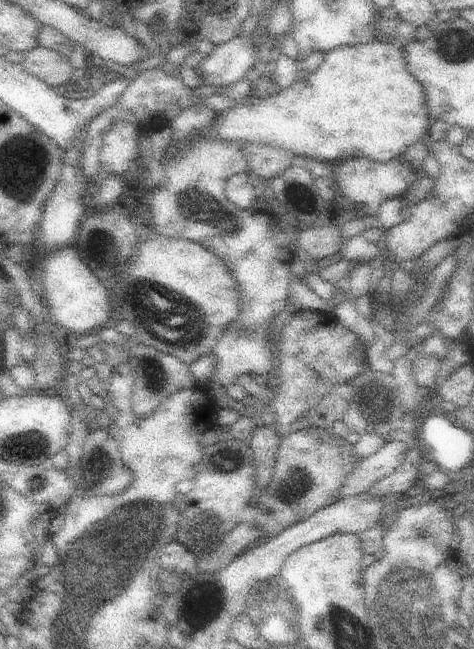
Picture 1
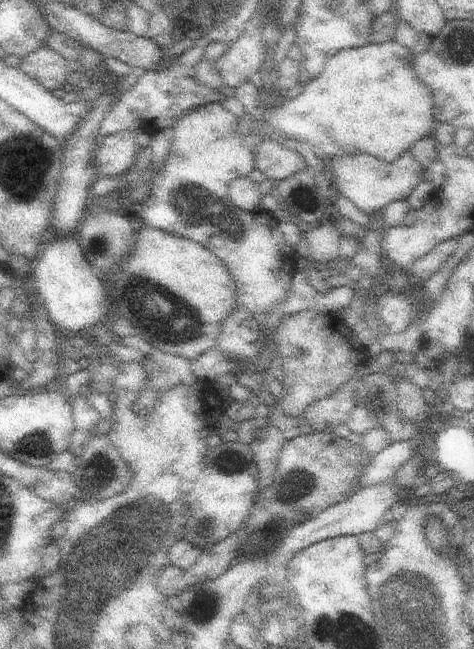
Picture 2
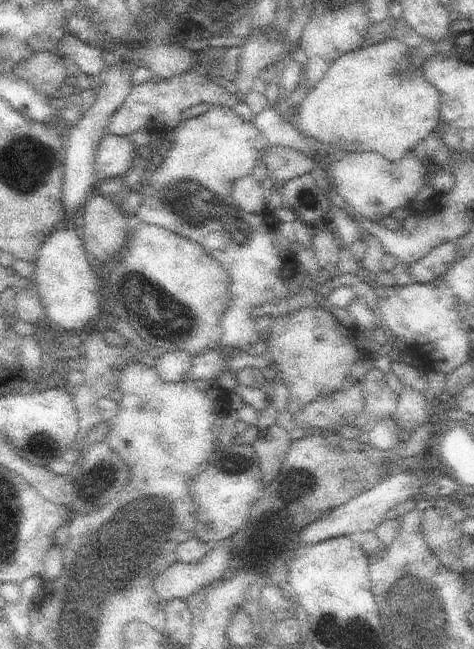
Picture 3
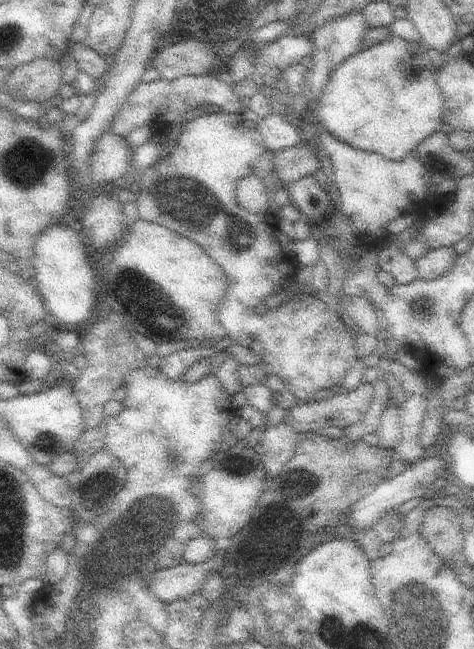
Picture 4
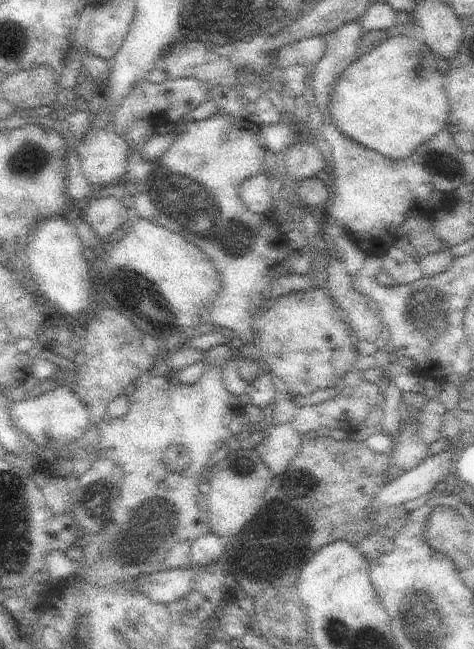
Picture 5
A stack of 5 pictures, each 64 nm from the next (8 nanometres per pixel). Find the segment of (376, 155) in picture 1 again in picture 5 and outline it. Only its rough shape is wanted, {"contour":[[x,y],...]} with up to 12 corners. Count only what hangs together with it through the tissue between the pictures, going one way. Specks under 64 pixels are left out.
{"contour":[[393,36],[355,60],[333,124],[405,160],[451,116],[443,64]]}

